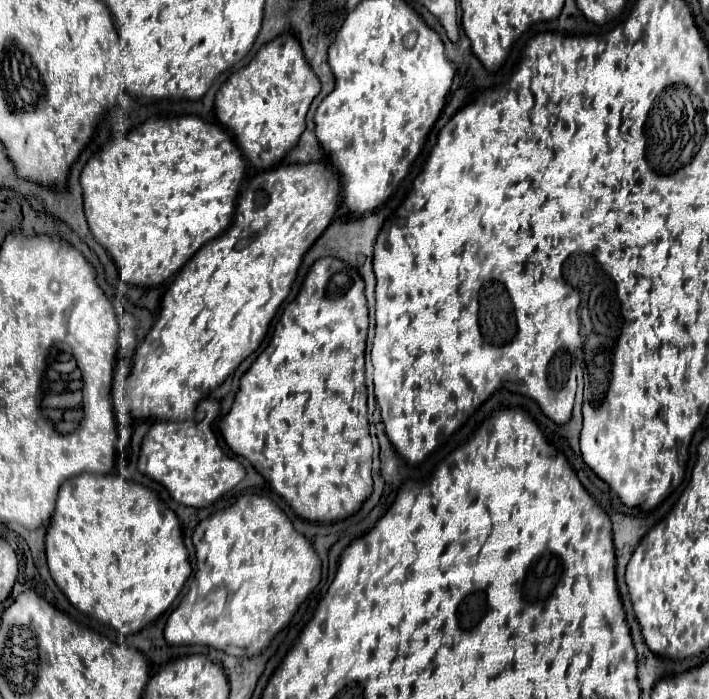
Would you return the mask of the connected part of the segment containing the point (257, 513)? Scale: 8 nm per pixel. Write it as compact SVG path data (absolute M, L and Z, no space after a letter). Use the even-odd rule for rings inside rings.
M246 494L242 498L238 498L236 504L232 504L230 508L226 510L220 510L216 512L214 516L202 520L196 530L194 530L194 536L192 536L192 544L196 548L196 574L194 574L194 580L190 584L190 590L186 592L186 596L182 598L182 602L178 604L178 608L170 614L168 622L166 622L166 630L164 630L164 638L170 646L178 646L178 644L202 644L202 646L210 646L210 648L216 648L216 650L222 650L230 656L236 656L236 658L254 658L258 654L262 654L270 644L272 640L276 638L276 634L292 620L292 616L296 614L296 610L300 608L300 604L306 600L306 596L318 586L320 582L320 558L318 554L314 552L314 546L312 542L308 542L300 532L294 530L292 522L288 520L288 516L276 506L276 502L272 502L270 498L266 496L258 496L258 494Z

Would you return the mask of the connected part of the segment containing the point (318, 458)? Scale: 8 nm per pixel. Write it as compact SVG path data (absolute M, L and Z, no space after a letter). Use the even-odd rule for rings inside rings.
M318 258L298 296L284 308L266 350L242 376L228 414L218 420L222 438L308 522L338 522L356 514L372 494L372 440L366 414L364 340L368 306L362 276L338 258Z

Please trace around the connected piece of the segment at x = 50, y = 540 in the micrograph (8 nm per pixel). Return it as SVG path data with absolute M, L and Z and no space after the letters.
M78 474L78 476L72 476L72 480L66 480L60 486L58 500L56 500L56 510L52 514L52 520L50 520L50 526L48 526L48 534L46 534L46 560L48 560L48 570L50 570L52 578L54 578L54 582L66 594L66 598L70 600L72 606L76 606L84 614L90 614L98 622L112 624L114 628L124 630L124 634L136 634L146 624L154 622L160 614L164 614L170 608L170 604L176 600L176 596L180 594L180 590L186 584L186 578L192 572L178 516L166 504L162 504L160 498L150 488L146 488L142 484L126 482L118 474Z

